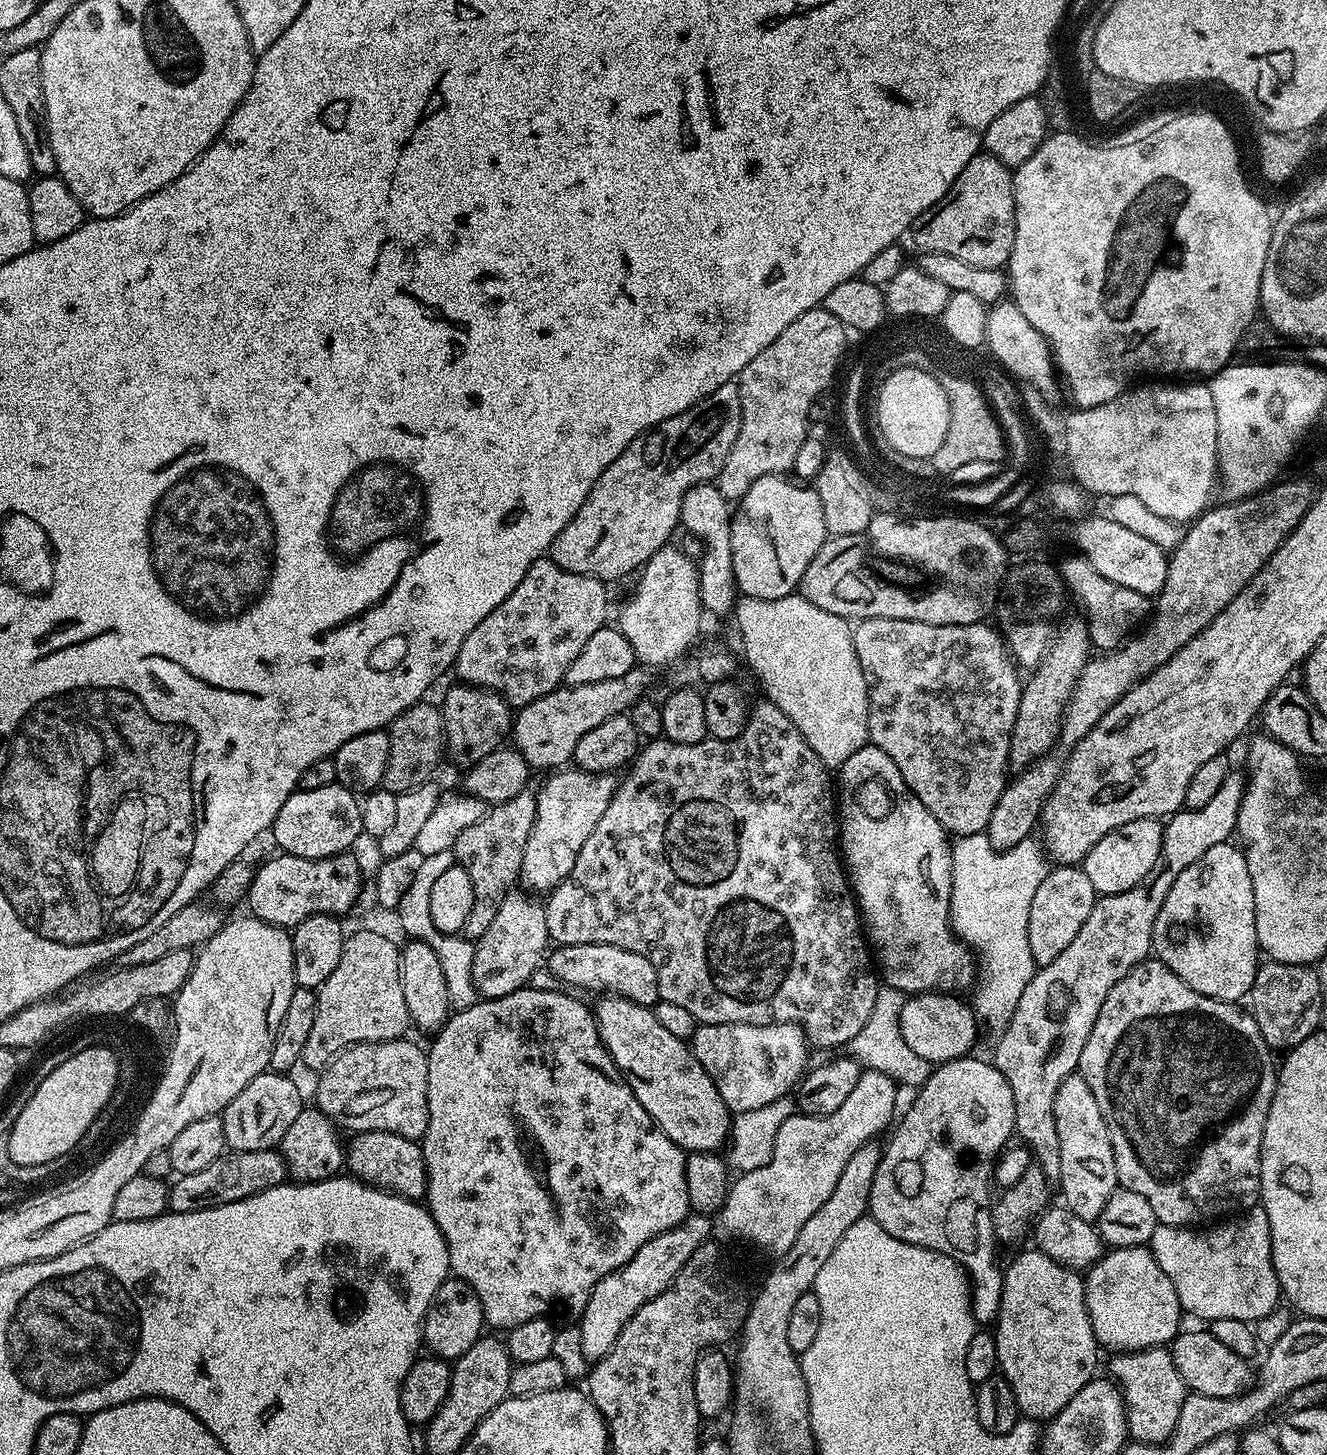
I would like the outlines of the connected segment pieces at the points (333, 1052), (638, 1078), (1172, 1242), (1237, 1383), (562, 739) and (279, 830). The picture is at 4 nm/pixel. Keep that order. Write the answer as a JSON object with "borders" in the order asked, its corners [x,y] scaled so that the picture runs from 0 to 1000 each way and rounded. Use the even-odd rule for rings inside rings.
{"borders":[[[[270,641],[260,645],[252,669],[238,682],[237,705],[231,713],[228,733],[243,735],[255,723],[265,718],[301,715],[309,707],[306,686],[301,674],[301,652],[293,645]]],[[[455,683],[448,690],[449,704],[452,709],[452,715],[460,724],[461,731],[464,732],[465,737],[475,746],[475,749],[481,755],[481,757],[490,766],[495,775],[505,782],[516,792],[540,792],[546,788],[549,779],[552,774],[552,767],[547,757],[541,752],[540,744],[532,738],[529,730],[521,724],[521,720],[516,715],[508,713],[493,700],[491,693],[485,690],[479,690],[470,685]]],[[[951,829],[907,845],[872,841],[867,857],[879,878],[885,881],[888,895],[894,904],[896,902],[908,909],[918,906],[946,909],[962,901],[965,896],[965,879],[959,867],[957,840]]],[[[890,915],[883,922],[882,929],[885,933],[885,939],[888,939],[888,944],[891,944],[891,950],[896,957],[909,958],[912,961],[927,961],[934,959],[940,956],[945,951],[945,940],[943,940],[938,933],[930,931],[922,922],[918,922],[913,915]]],[[[480,458],[468,465],[458,466],[454,469],[425,470],[418,473],[414,477],[394,485],[388,490],[384,504],[385,508],[387,507],[387,512],[400,529],[417,529],[427,526],[425,524],[431,522],[436,508],[442,502],[448,502],[448,499],[452,499],[460,493],[472,490],[480,482],[485,480],[490,465],[487,459]]],[[[252,538],[249,540],[242,540],[240,543],[224,543],[213,551],[213,557],[206,562],[203,570],[203,575],[208,577],[208,580],[212,586],[225,590],[234,590],[234,591],[245,591],[249,588],[258,588],[263,585],[267,576],[274,571],[273,562],[271,562],[272,551],[269,545],[263,542]]]]}

